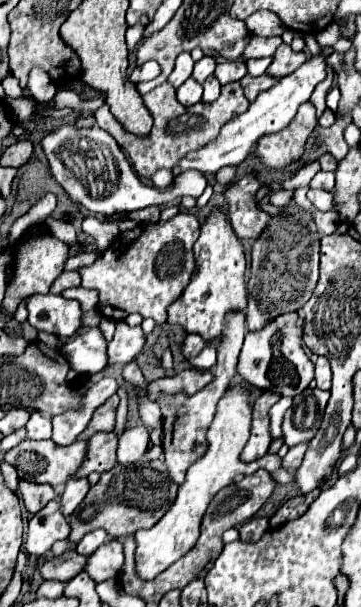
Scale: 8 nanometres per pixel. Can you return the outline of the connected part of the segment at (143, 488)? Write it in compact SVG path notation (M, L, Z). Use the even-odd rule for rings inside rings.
M139 460L129 466L117 464L113 470L101 474L101 480L89 488L85 500L71 514L71 542L79 542L87 532L103 528L113 538L125 538L137 530L151 528L169 510L177 496L177 484L169 480L167 466L161 460Z

